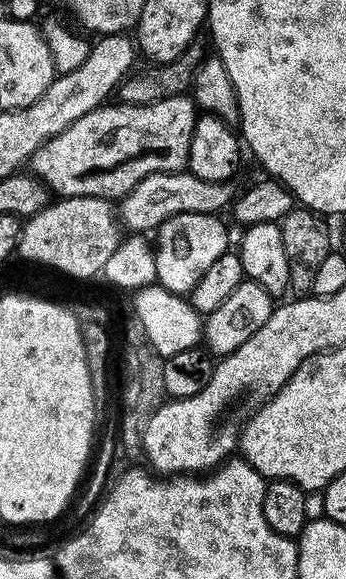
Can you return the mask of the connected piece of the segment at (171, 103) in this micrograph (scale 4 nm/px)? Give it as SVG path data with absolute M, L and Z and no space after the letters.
M186 95L168 97L152 105L128 105L117 101L97 107L92 113L84 113L80 121L68 125L64 133L52 137L31 157L29 170L37 175L51 192L58 197L100 197L121 201L140 181L156 173L172 173L183 170L190 161L190 142L194 132L196 104Z

